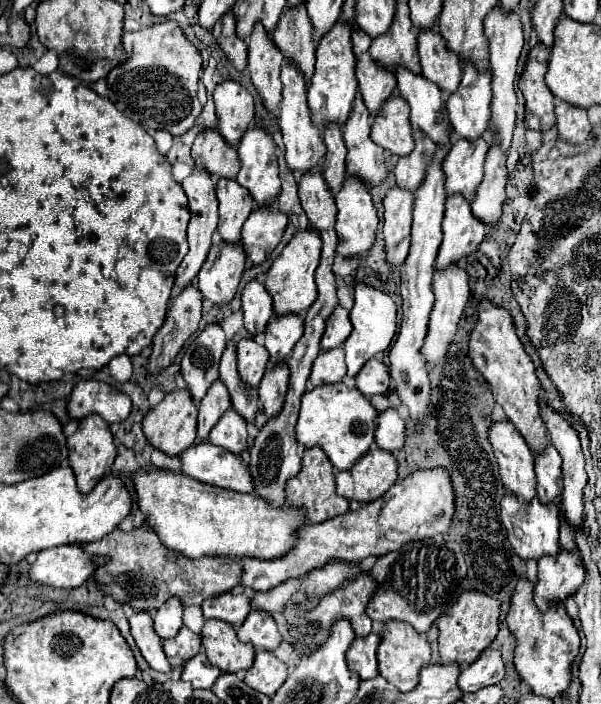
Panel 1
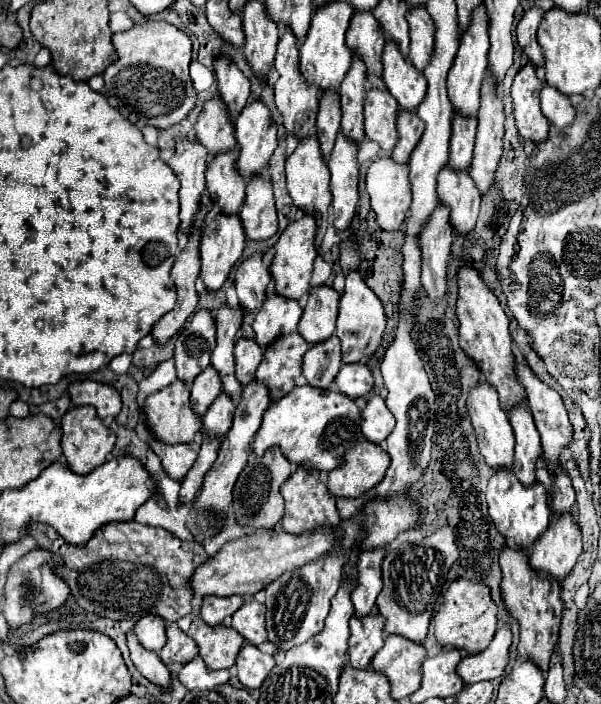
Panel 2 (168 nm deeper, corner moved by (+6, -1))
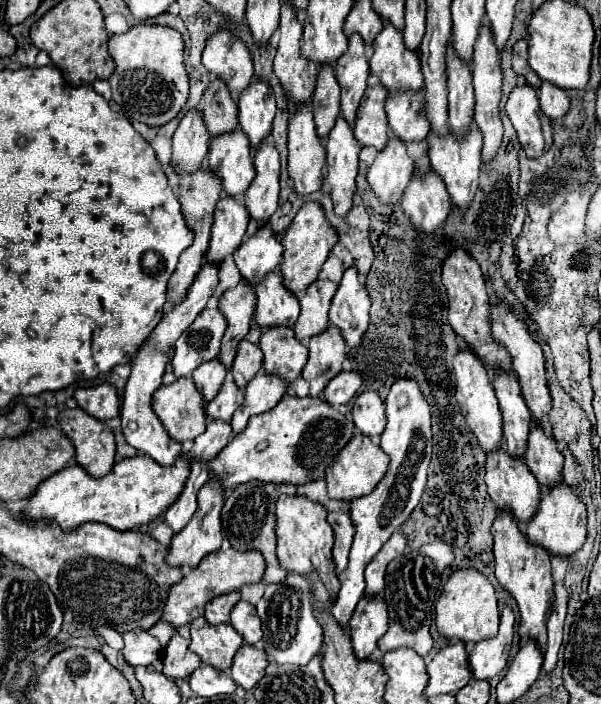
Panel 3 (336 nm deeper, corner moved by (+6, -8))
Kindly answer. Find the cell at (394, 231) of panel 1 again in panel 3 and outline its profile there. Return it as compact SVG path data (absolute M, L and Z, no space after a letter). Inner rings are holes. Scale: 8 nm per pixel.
M391 135L389 143L377 153L367 171L367 181L383 203L399 203L413 175L413 159L405 151L405 143Z

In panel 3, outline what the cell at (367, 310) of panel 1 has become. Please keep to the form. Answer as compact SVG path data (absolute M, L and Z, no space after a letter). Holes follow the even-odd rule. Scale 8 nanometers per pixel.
M349 267L331 299L329 323L337 325L349 347L357 347L369 325L369 295L357 277L357 269Z

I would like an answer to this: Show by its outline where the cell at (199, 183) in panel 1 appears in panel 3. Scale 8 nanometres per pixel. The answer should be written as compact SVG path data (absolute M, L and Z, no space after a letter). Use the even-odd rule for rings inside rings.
M191 109L179 121L179 127L173 135L173 159L171 167L175 171L193 173L205 161L209 151L209 131L205 127L203 115L199 109Z

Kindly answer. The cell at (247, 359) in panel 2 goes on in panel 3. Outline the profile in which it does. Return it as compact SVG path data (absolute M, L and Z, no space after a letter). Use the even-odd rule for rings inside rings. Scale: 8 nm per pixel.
M243 339L239 343L239 351L237 351L233 367L231 367L231 375L233 375L235 383L237 383L237 387L243 391L247 387L247 383L261 371L261 367L263 367L261 349Z

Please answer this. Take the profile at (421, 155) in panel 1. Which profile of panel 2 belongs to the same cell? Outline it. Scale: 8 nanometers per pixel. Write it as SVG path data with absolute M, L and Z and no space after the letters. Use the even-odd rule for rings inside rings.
M401 110L399 118L397 118L397 130L399 130L399 142L393 150L393 160L401 162L401 164L407 164L413 148L417 146L419 138L423 136L421 118L415 112Z

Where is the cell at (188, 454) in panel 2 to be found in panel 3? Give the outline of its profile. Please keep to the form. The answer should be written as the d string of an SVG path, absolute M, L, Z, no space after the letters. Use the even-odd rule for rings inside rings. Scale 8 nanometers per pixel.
M205 263L201 267L201 271L197 273L197 279L193 281L193 287L189 287L185 299L173 307L165 309L163 319L159 321L159 325L155 327L155 331L151 333L151 337L143 343L143 347L139 349L137 357L131 361L131 375L127 379L125 385L125 393L123 393L123 405L121 405L121 429L125 435L125 441L135 447L137 451L149 455L153 461L157 461L159 465L173 465L177 455L183 451L183 445L175 439L171 439L165 431L165 427L161 425L159 417L153 413L151 407L151 395L155 393L155 389L161 385L161 377L163 371L169 363L169 349L173 347L173 343L177 341L177 337L195 321L195 317L205 309L209 297L213 295L215 287L219 285L219 265L215 263Z

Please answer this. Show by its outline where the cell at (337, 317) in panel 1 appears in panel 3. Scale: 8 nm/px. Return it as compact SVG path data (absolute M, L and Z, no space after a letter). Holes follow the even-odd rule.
M317 279L305 289L305 293L299 295L301 313L293 327L299 341L305 341L329 327L327 313L335 291L337 291L337 283L329 279Z

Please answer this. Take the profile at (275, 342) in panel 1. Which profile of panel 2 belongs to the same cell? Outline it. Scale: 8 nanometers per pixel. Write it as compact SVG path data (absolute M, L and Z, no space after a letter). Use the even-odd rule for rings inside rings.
M269 292L253 322L255 342L265 348L267 344L273 344L273 340L277 340L279 336L295 332L301 314L303 310L295 300L285 300L279 294Z

